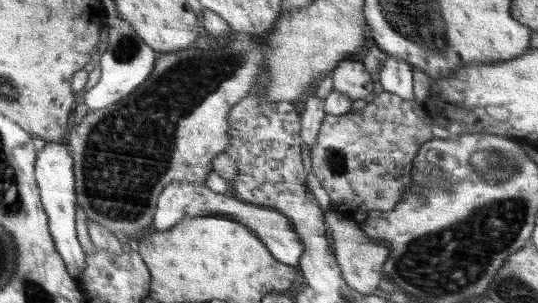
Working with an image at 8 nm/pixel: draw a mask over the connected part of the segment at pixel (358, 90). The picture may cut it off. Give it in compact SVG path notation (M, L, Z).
M341 61L333 69L333 89L347 95L352 101L359 98L369 99L377 90L370 72L360 61Z

